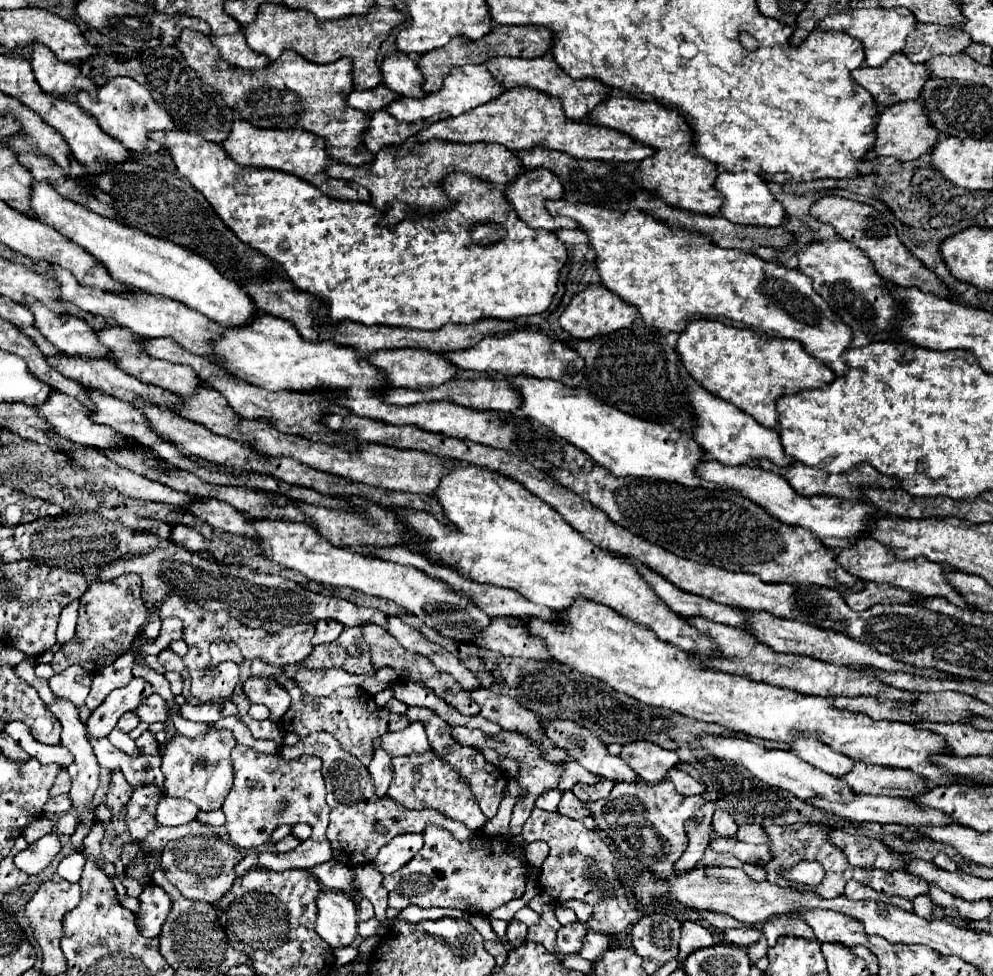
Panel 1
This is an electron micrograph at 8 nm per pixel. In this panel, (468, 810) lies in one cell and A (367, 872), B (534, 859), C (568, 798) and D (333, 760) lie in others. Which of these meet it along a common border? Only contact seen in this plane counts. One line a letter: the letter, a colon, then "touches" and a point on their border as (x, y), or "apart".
A: apart
B: apart
C: apart
D: touches (431, 809)

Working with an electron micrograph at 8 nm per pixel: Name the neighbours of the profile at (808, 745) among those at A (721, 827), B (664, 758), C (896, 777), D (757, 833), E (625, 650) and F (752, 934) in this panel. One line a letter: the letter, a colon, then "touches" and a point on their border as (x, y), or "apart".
A: apart
B: apart
C: touches (847, 771)
D: apart
E: touches (824, 743)
F: apart

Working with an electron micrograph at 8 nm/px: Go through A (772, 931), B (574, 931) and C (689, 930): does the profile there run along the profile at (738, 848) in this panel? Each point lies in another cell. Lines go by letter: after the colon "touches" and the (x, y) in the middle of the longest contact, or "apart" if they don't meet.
A: apart
B: apart
C: apart

